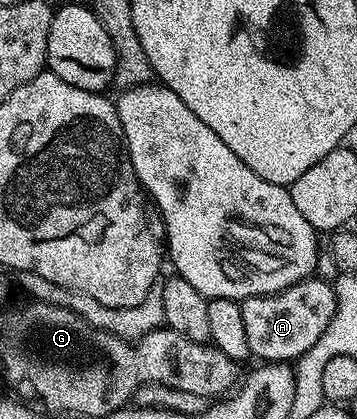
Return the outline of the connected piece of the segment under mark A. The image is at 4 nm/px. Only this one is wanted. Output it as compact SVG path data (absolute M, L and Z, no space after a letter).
M306 277L277 293L246 297L240 302L253 358L261 357L264 363L292 363L322 339L322 331L336 313L336 290L318 277Z

